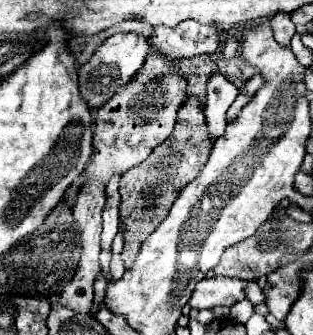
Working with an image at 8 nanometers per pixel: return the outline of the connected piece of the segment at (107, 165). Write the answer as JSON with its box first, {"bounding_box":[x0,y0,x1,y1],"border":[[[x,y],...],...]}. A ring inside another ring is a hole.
{"bounding_box":[59,53,185,313],"border":[[[151,53],[141,67],[139,75],[123,87],[117,95],[109,99],[101,109],[95,113],[95,135],[93,135],[93,157],[91,163],[85,169],[87,181],[83,183],[83,189],[77,197],[77,203],[73,207],[73,219],[79,225],[81,231],[81,259],[75,277],[67,287],[61,291],[59,303],[63,307],[71,307],[77,313],[89,313],[93,303],[93,283],[97,275],[101,273],[99,263],[99,243],[101,243],[101,211],[105,207],[105,185],[111,179],[111,175],[123,175],[125,171],[133,169],[135,165],[143,163],[151,151],[163,143],[175,125],[177,111],[183,105],[185,99],[185,79],[181,75],[173,73],[171,59]]]}

